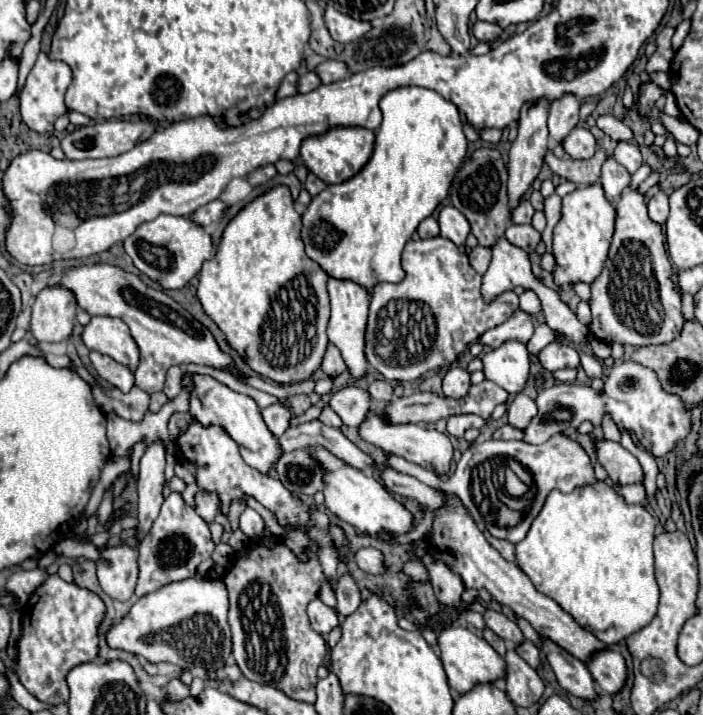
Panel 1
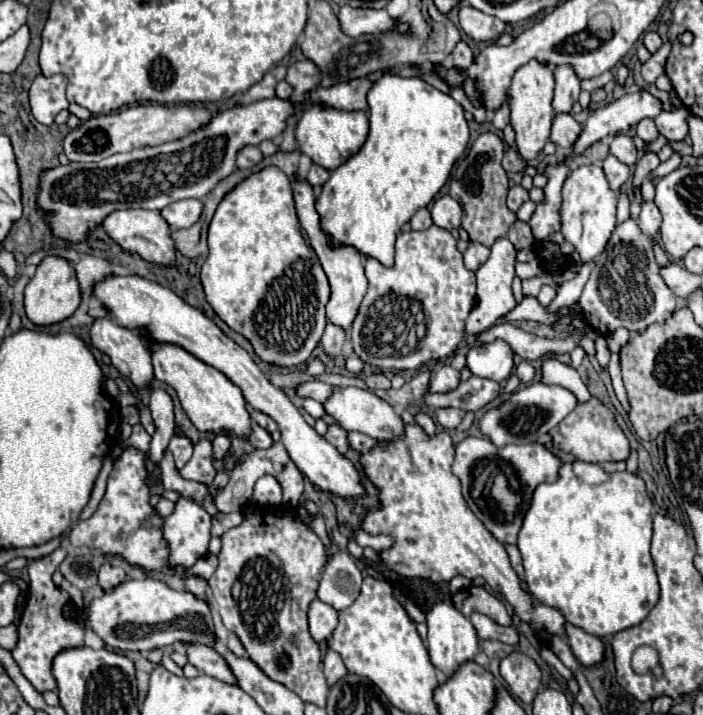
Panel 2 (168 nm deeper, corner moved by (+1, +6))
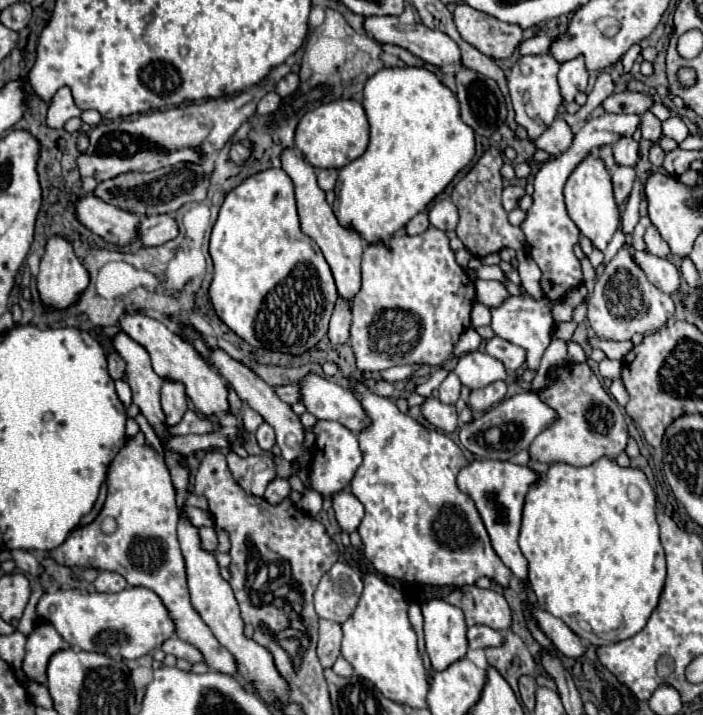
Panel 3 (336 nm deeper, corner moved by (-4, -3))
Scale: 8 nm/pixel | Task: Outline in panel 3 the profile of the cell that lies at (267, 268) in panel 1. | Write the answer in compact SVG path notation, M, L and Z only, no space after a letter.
M282 168L262 170L228 192L212 228L210 256L214 274L210 284L212 306L220 320L250 346L302 354L316 346L328 332L328 322L338 298L336 284L316 242L300 230L294 186Z

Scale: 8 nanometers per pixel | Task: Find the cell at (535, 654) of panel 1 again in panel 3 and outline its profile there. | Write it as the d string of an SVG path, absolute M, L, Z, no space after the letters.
M472 626L466 632L470 648L490 648L502 644L502 634L488 626Z

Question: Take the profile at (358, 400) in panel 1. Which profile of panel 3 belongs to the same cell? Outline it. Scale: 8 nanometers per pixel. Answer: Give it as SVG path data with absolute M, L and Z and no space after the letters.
M284 384L284 386L272 386L276 396L282 400L282 402L300 402L300 392L298 392L298 386L296 384Z

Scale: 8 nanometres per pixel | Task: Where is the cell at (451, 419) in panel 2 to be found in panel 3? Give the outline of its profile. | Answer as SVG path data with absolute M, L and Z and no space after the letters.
M428 396L422 404L420 404L422 416L438 430L442 432L454 432L458 428L458 414L454 406L446 406L442 404L438 398Z

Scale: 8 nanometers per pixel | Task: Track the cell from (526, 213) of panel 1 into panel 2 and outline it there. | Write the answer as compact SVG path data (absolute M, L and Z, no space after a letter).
M519 185L519 187L511 187L509 189L509 197L507 197L507 207L515 213L525 201L529 201L529 193Z

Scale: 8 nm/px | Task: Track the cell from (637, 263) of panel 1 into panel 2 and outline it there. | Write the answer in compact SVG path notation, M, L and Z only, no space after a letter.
M629 217L617 225L605 251L595 259L595 267L585 283L579 303L583 307L585 323L605 337L619 327L641 333L649 325L671 317L675 311L675 295L667 289L663 277L659 277L653 239L639 229L637 219Z

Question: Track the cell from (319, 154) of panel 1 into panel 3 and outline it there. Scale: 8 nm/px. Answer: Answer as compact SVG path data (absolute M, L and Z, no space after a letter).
M338 98L328 104L322 104L304 118L300 118L296 126L296 148L302 152L302 156L316 168L342 168L352 158L358 158L364 154L368 146L368 120L364 114L364 108L358 100L352 98Z

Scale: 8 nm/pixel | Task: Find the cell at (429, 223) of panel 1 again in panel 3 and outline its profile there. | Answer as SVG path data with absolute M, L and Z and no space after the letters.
M420 212L420 214L416 214L414 218L410 218L404 228L406 228L406 232L408 232L410 236L414 236L414 234L422 234L428 226L430 226L428 214L426 214L426 212Z

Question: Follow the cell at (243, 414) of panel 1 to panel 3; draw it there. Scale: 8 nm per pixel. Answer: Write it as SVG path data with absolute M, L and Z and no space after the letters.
M140 310L134 314L124 314L120 320L122 332L126 332L134 342L144 346L152 358L152 368L158 376L168 378L168 380L178 380L184 382L188 398L194 402L196 410L204 416L212 414L222 414L228 410L228 390L226 390L226 380L218 374L218 370L202 358L200 352L180 334L174 334L172 330L166 328L166 324L142 314Z

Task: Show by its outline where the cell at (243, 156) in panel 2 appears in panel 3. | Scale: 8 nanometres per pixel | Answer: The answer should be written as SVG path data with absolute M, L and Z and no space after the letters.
M232 142L230 144L230 158L232 158L232 162L236 162L236 164L246 162L248 156L250 156L250 150L244 144L240 144L240 142Z

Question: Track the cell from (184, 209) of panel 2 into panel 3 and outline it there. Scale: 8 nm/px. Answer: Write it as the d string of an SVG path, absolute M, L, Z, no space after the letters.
M170 214L140 216L136 240L142 244L142 248L160 246L176 236L178 236L178 224Z

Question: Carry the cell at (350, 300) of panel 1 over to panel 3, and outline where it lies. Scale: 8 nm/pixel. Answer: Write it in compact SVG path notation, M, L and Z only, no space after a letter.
M294 148L282 150L280 160L282 160L284 172L290 176L290 180L294 182L294 188L296 188L296 202L298 202L298 216L300 216L302 232L320 246L326 262L332 268L332 274L334 274L334 280L338 286L338 294L346 300L352 300L356 296L356 292L360 290L360 258L362 258L364 244L366 244L364 238L360 238L360 234L356 234L356 230L340 226L338 218L332 212L332 206L326 202L324 190L320 190L320 186L316 182L314 166L310 166L304 158L300 158Z

